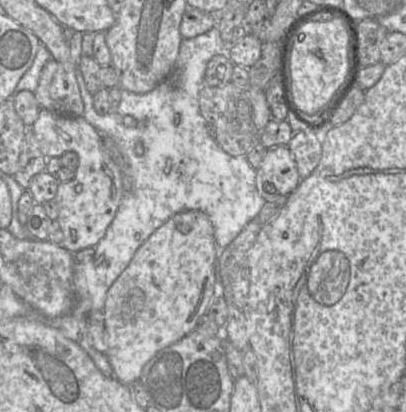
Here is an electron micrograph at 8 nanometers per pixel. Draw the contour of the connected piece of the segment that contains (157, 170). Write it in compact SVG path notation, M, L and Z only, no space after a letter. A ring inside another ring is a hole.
M217 26L194 38L182 39L174 70L169 77L148 93L137 94L122 90L117 110L104 115L96 112L93 94L87 89L82 72L77 65L76 80L84 103L83 117L103 136L111 138L116 144L123 157L123 171L131 177L131 190L124 191L116 215L105 236L95 246L95 254L91 261L76 262L74 265L75 301L72 310L66 315L47 319L47 323L77 343L105 377L114 378L114 371L107 357L93 346L87 328L87 316L91 311L103 311L109 288L127 268L139 247L175 214L198 210L208 215L214 228L216 244L219 249L224 249L250 221L257 218L266 202L257 191L256 170L249 164L246 155L231 156L226 153L208 134L206 120L200 111L199 93L204 85L207 65L217 53L226 51L226 48ZM126 115L137 120L136 127L124 125L123 116ZM137 143L142 143L144 147L142 155L135 153Z

